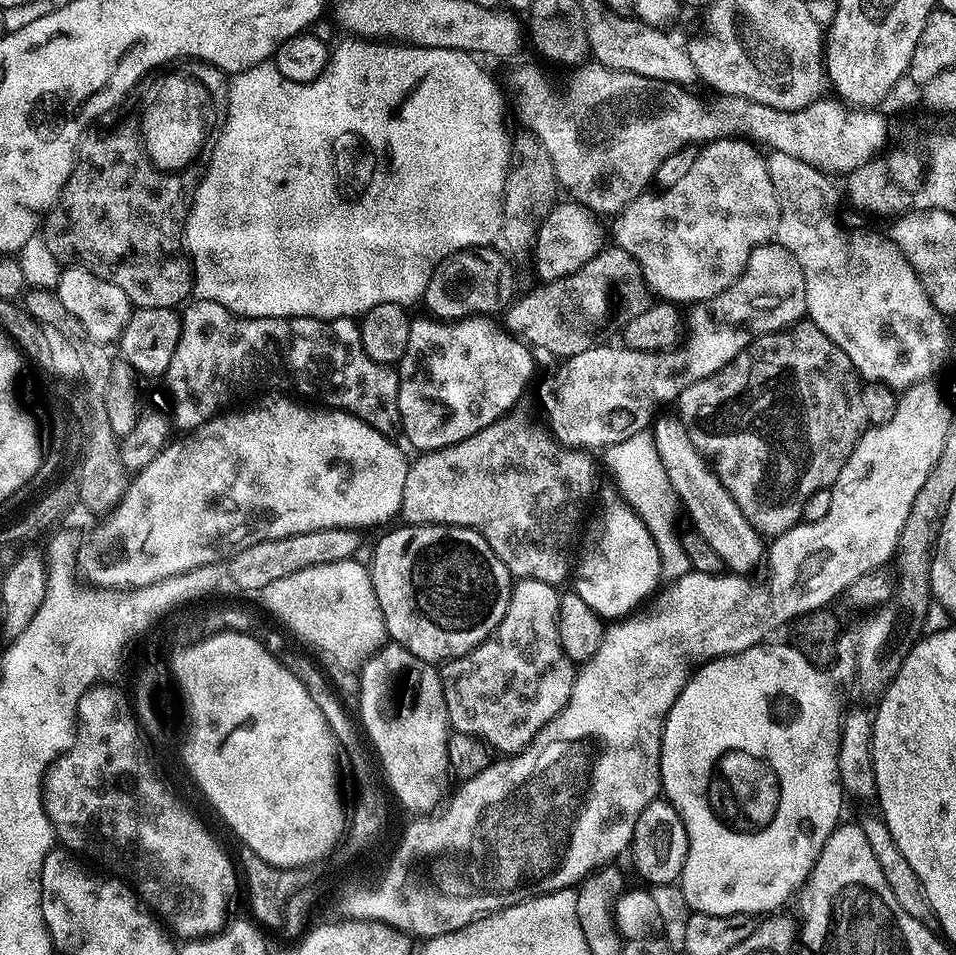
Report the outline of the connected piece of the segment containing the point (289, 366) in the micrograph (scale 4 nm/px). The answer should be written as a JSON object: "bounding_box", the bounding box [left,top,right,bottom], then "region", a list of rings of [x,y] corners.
{"bounding_box":[162,299,401,437],"region":[[[189,299],[182,308],[180,341],[162,380],[168,383],[168,396],[172,399],[171,423],[184,428],[180,430],[199,428],[221,411],[220,404],[228,404],[235,396],[256,392],[269,384],[276,388],[272,390],[284,394],[295,393],[297,397],[319,402],[333,410],[348,412],[383,436],[395,437],[401,431],[398,414],[400,378],[397,369],[374,362],[374,358],[366,354],[360,337],[360,325],[347,316],[337,320],[316,320],[313,316],[250,318],[234,314],[218,302]]]}

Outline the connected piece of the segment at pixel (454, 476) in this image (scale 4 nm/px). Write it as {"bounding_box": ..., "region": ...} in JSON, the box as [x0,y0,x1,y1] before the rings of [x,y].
{"bounding_box":[398,415,596,586],"region":[[[516,415],[502,416],[490,426],[478,430],[478,434],[470,434],[470,438],[462,438],[462,442],[417,455],[417,460],[413,459],[408,465],[406,486],[402,486],[402,506],[398,516],[408,526],[414,524],[453,524],[463,528],[472,528],[478,534],[482,534],[482,538],[486,538],[490,550],[494,550],[494,554],[498,554],[498,558],[506,565],[513,577],[560,586],[560,583],[567,576],[569,579],[574,568],[574,559],[572,560],[572,552],[568,547],[571,546],[572,539],[575,538],[576,531],[580,528],[580,519],[584,516],[584,507],[587,506],[588,499],[591,498],[592,491],[596,488],[596,464],[588,457],[591,455],[587,451],[560,443],[543,423],[541,425],[535,424],[534,421],[527,420],[524,416]]]}

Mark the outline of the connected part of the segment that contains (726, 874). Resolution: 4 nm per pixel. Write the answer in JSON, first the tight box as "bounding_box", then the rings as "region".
{"bounding_box":[660,644,846,914],"region":[[[756,644],[741,652],[732,652],[700,665],[686,682],[682,694],[674,702],[670,714],[664,720],[662,750],[660,751],[660,782],[663,795],[669,804],[678,810],[688,835],[688,853],[684,869],[678,881],[680,893],[684,895],[685,905],[692,912],[706,914],[772,914],[788,899],[795,897],[803,889],[804,881],[812,873],[816,859],[820,857],[822,846],[830,834],[841,823],[840,811],[844,808],[846,793],[840,785],[838,774],[838,746],[840,745],[840,725],[844,723],[845,706],[836,705],[836,692],[831,692],[825,682],[824,668],[811,664],[802,653],[788,644]]]}

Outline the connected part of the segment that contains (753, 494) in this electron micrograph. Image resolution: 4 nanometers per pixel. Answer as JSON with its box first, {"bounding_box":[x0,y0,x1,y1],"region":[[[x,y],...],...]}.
{"bounding_box":[678,318,869,538],"region":[[[805,318],[797,320],[788,328],[783,328],[781,332],[771,332],[765,336],[756,337],[729,364],[722,366],[722,370],[710,374],[710,378],[702,378],[694,382],[694,386],[686,386],[686,390],[682,390],[678,401],[678,407],[680,407],[678,419],[689,442],[708,461],[712,471],[722,482],[722,486],[726,486],[726,490],[742,510],[746,522],[750,522],[750,526],[754,526],[754,530],[759,532],[761,537],[775,538],[786,530],[790,530],[795,524],[801,523],[806,498],[810,498],[810,494],[818,494],[818,490],[831,488],[838,474],[842,474],[842,466],[846,466],[860,436],[869,427],[866,406],[862,406],[861,387],[861,377],[856,367],[850,362],[850,358],[846,358],[844,349],[830,342],[830,338],[826,338],[826,334],[822,334],[822,330],[818,330],[816,324]]]}

